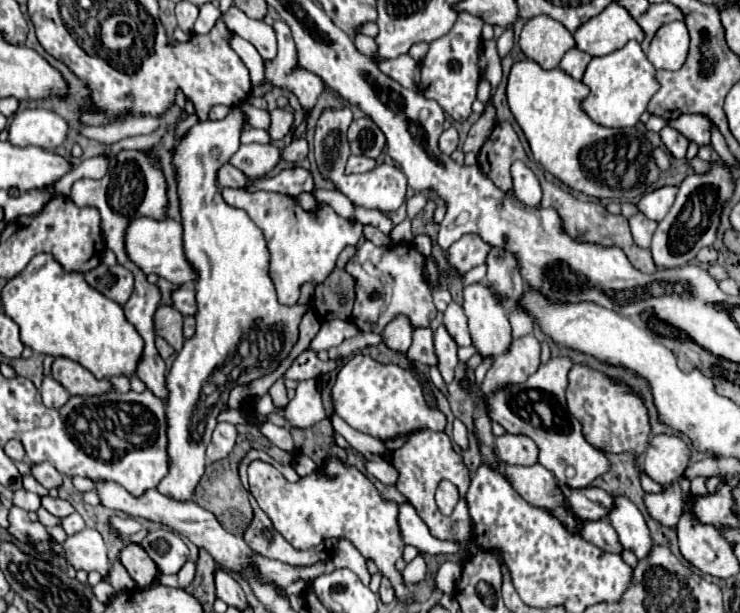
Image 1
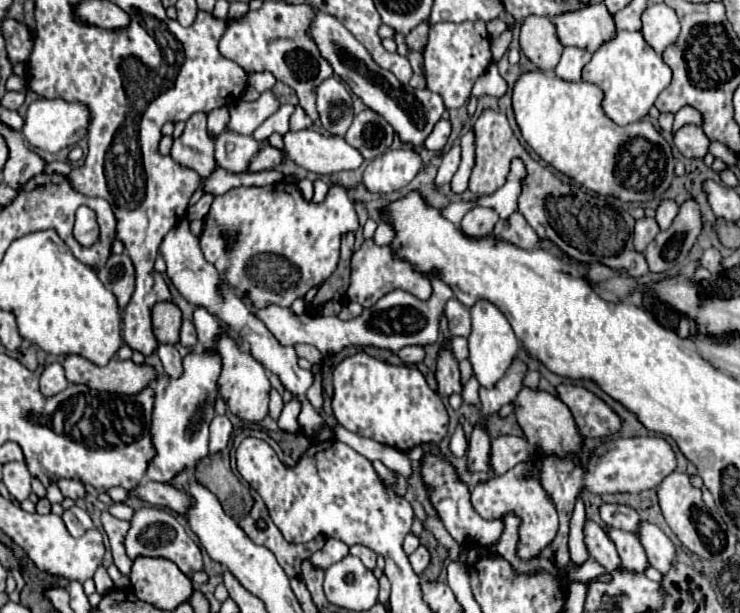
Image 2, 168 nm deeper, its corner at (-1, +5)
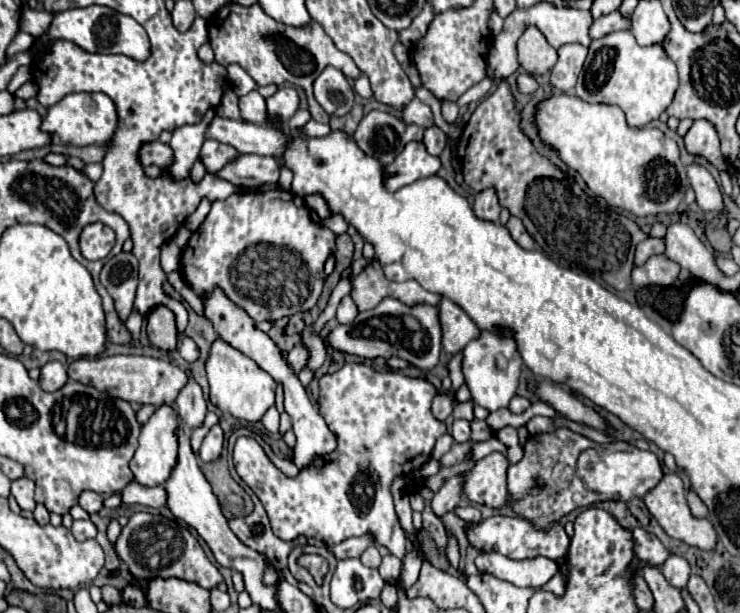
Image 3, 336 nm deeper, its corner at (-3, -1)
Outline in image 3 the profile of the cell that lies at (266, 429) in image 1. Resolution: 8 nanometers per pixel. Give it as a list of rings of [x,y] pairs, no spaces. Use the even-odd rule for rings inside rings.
[[[216,338],[210,346],[210,356],[206,360],[206,376],[210,382],[210,402],[222,412],[246,422],[258,422],[266,410],[274,404],[276,382],[264,370],[258,368],[254,360],[244,356],[240,350],[232,348],[228,342]]]

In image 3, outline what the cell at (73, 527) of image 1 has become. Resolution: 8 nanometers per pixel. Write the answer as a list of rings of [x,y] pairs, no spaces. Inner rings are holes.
[[[74,520],[74,524],[72,524],[70,530],[72,530],[74,538],[80,540],[80,542],[96,536],[96,526],[90,520]]]

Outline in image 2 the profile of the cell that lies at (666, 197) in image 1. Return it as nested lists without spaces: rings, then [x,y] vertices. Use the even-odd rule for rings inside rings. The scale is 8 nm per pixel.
[[[664,200],[664,202],[658,206],[658,210],[656,210],[656,222],[658,222],[660,230],[670,228],[670,222],[674,222],[676,214],[678,214],[678,206],[676,206],[676,202],[672,202],[672,200]]]

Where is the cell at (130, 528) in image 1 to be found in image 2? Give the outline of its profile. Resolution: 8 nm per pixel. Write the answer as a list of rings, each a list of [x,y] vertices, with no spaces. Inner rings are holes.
[[[112,504],[112,506],[108,508],[108,512],[110,512],[112,516],[116,516],[116,518],[120,518],[120,520],[130,520],[132,514],[134,514],[134,510],[132,510],[130,506],[126,506],[126,504]]]

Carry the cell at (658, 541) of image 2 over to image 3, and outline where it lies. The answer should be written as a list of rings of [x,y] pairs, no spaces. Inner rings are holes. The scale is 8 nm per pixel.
[[[670,554],[668,560],[660,566],[660,572],[664,574],[664,578],[676,586],[676,588],[684,588],[686,582],[688,582],[688,576],[690,576],[690,566],[688,562],[678,556],[678,554]]]

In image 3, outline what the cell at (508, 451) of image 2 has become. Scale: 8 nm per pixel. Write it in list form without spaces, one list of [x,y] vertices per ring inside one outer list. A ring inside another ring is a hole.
[[[492,452],[478,460],[472,470],[464,474],[464,494],[478,504],[490,506],[490,508],[502,508],[506,504],[506,472],[508,472],[510,460],[502,452]]]

